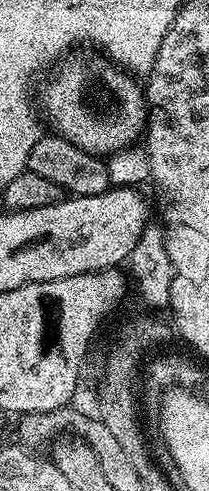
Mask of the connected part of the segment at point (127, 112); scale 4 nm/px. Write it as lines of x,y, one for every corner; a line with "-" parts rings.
74,51
69,54
61,62
60,68
62,70
59,71
58,74
55,75
55,77
50,77
46,81
46,86
42,89
42,101
40,97
40,105
42,108
42,105
44,108
46,108
46,117
45,120
48,122
50,120
50,125
55,134
59,137
63,137
64,139
68,139
71,141
73,145
76,147
80,147
84,151
88,151
89,153
93,153
95,155
113,155
118,152
119,149
125,149
127,147
133,146
135,144
134,141
143,136
144,130
147,128
148,125
148,102
146,99
146,95
143,89
143,86
140,84
137,85
135,78
131,76
131,74
127,73
125,69
117,66
114,64
113,61
110,60
109,57
103,55
101,52
98,51

